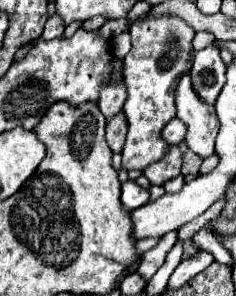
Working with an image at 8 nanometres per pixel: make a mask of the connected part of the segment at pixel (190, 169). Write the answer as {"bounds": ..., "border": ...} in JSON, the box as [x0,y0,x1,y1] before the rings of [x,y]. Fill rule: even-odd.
{"bounds":[179,143,203,175],"border":[[[183,143],[183,145],[179,145],[179,149],[181,149],[181,153],[183,153],[183,167],[181,167],[181,175],[197,175],[197,173],[199,173],[199,167],[201,167],[201,163],[203,163],[203,159],[199,157],[199,155],[193,153],[191,149],[187,149],[187,147],[185,147],[185,143]]]}

